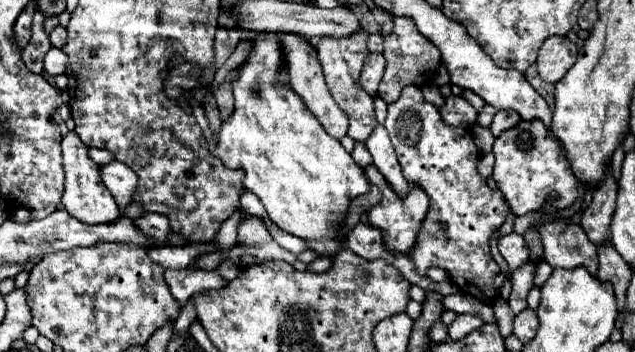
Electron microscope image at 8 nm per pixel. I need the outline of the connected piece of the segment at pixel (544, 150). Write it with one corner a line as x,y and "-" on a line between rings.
540,119
520,121
512,129
502,131
494,141
492,153
496,155
494,181
516,215
540,211
550,191
556,191
562,197
556,203
558,209
570,207
576,201
576,177
570,169
566,151
562,149
560,139
554,137
552,129
548,129

